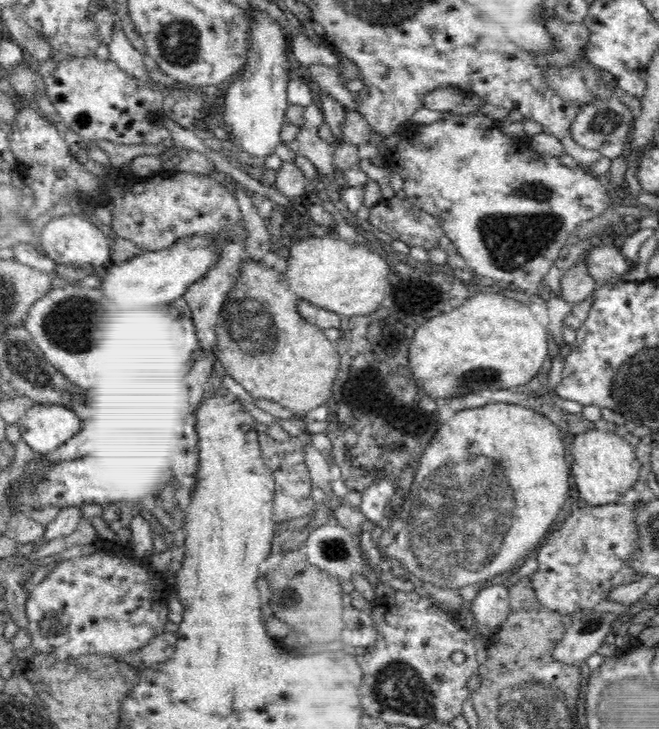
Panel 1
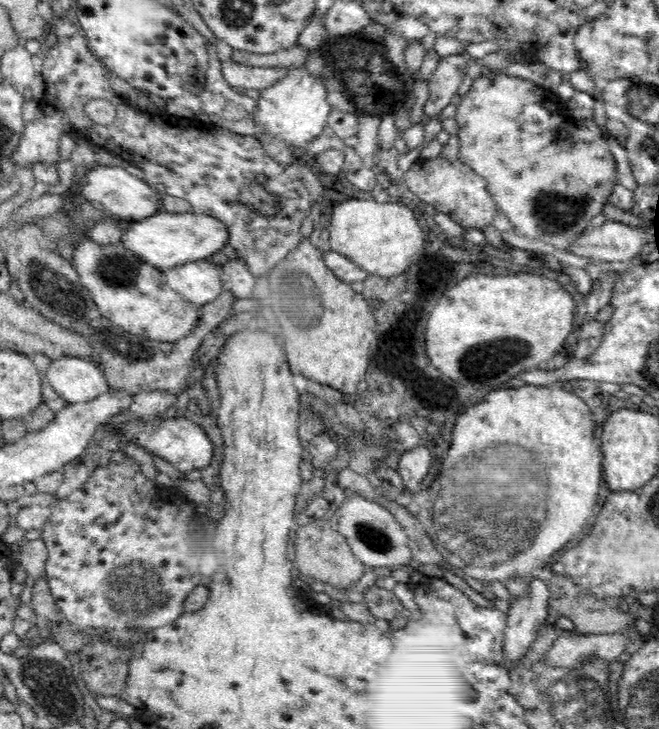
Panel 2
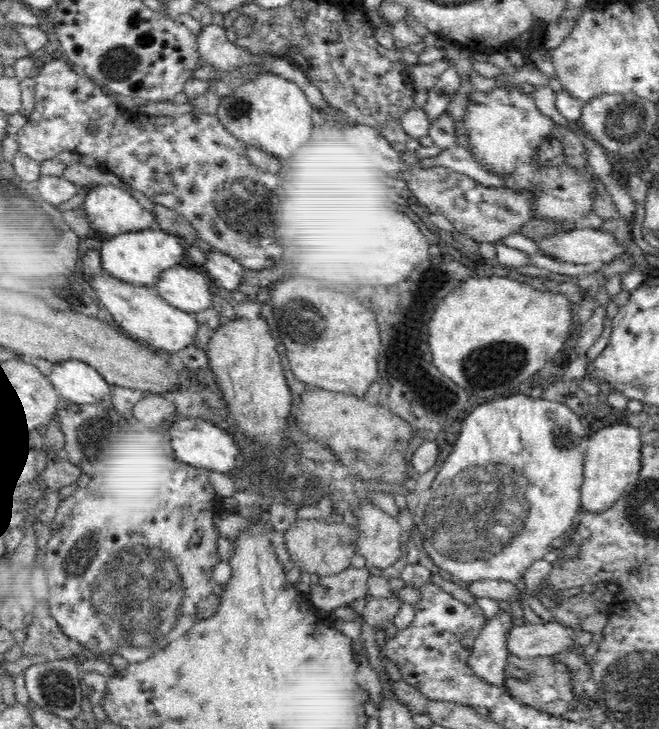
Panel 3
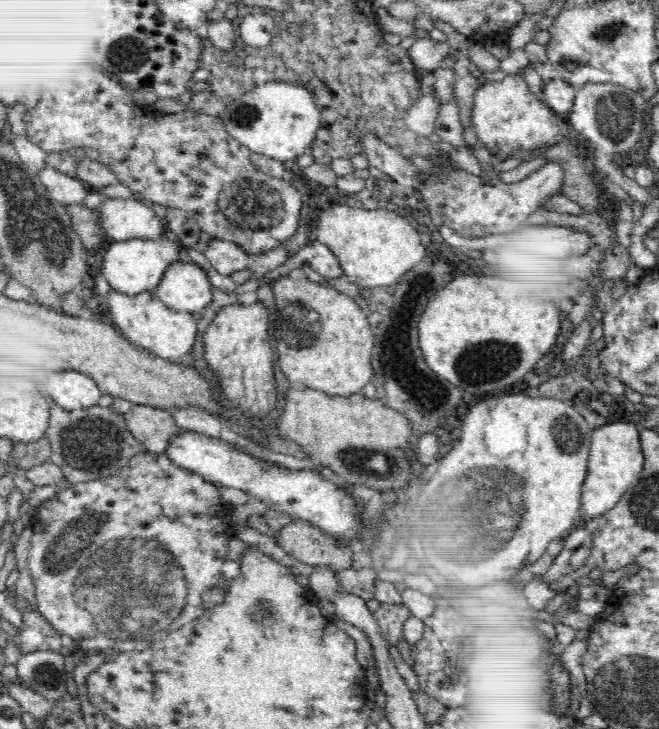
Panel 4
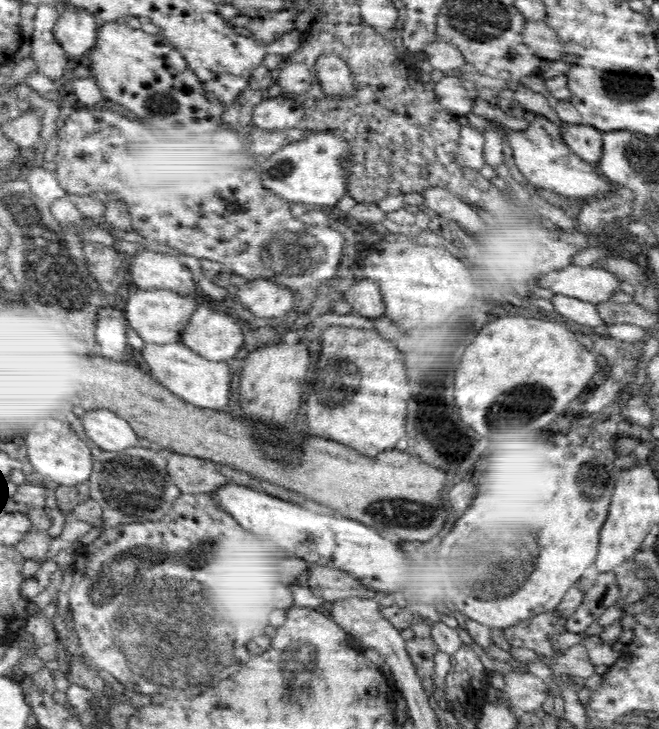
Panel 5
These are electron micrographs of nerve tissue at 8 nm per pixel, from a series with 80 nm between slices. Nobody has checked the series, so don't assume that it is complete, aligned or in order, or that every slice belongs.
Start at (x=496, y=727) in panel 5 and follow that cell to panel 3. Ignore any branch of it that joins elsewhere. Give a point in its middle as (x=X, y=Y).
(x=489, y=660)

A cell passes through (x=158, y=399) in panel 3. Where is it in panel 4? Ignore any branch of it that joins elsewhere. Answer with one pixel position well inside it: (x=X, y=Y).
(x=153, y=427)

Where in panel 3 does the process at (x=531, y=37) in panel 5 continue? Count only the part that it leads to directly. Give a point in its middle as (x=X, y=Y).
(x=546, y=7)

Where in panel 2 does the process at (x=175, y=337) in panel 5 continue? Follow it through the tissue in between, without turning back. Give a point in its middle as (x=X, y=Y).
(x=170, y=238)

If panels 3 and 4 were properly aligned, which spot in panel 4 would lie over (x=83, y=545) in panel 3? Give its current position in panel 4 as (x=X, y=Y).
(x=70, y=540)

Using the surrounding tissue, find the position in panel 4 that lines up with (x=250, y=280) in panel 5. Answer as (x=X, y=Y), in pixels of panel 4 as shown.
(x=214, y=231)

